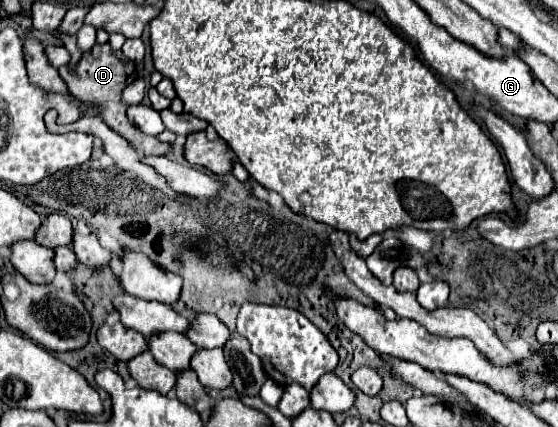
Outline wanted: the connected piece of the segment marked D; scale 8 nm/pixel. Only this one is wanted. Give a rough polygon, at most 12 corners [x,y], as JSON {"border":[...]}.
{"border":[[94,43],[70,73],[68,91],[102,111],[104,123],[144,155],[170,145],[140,133],[122,101],[136,65],[110,43]]}

